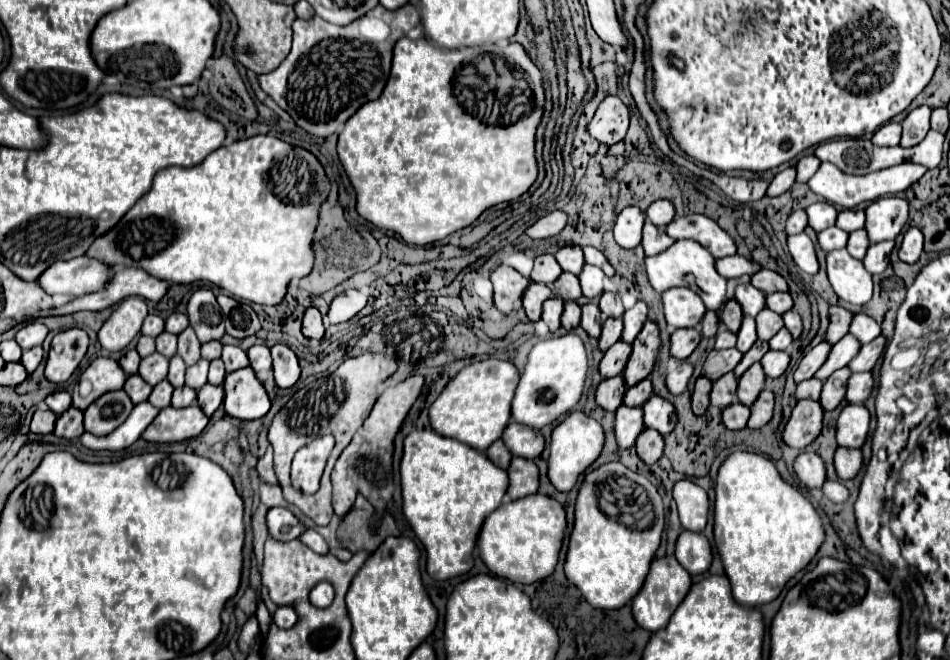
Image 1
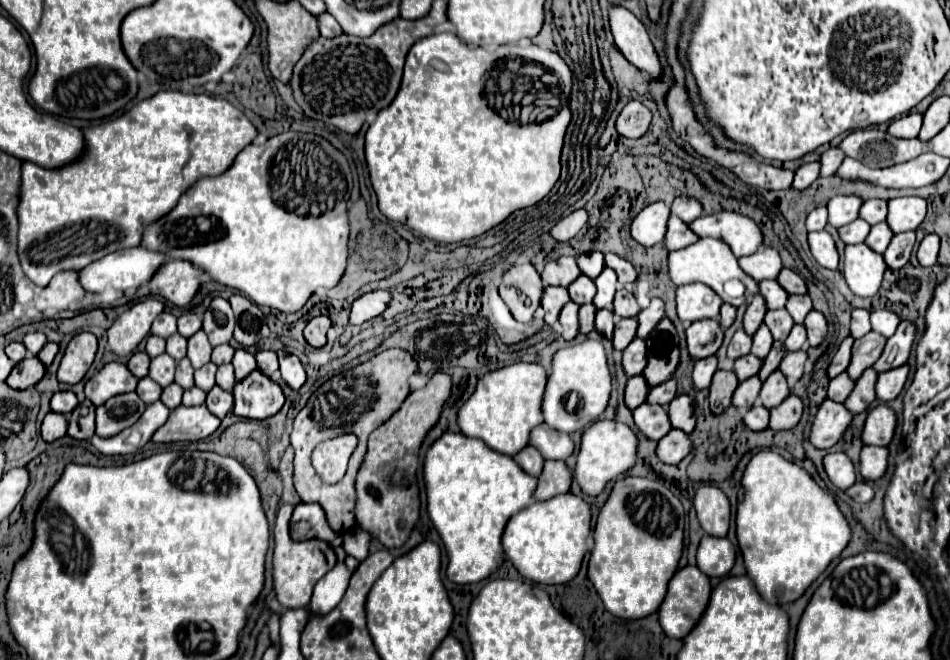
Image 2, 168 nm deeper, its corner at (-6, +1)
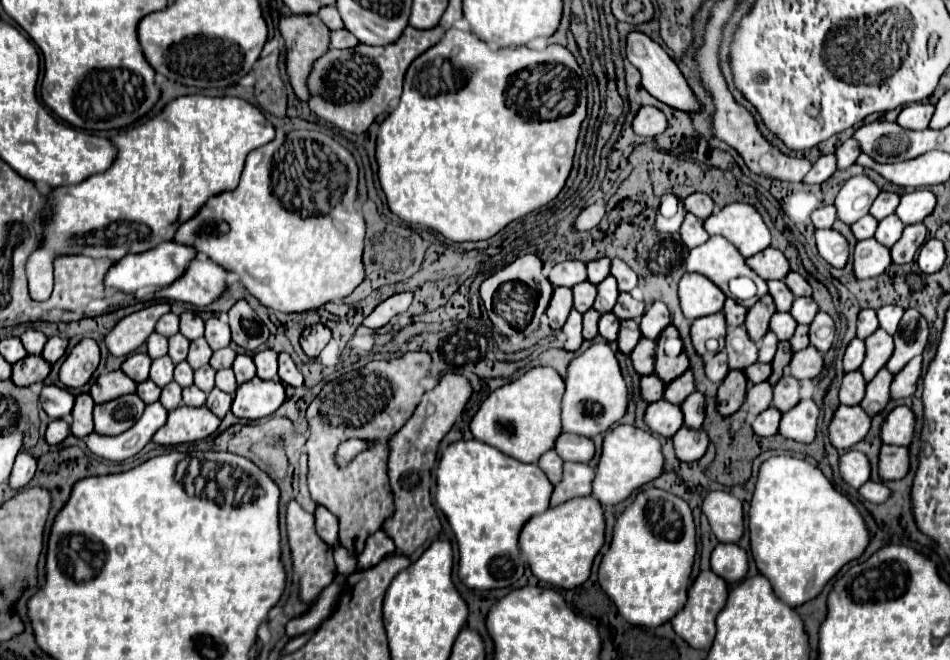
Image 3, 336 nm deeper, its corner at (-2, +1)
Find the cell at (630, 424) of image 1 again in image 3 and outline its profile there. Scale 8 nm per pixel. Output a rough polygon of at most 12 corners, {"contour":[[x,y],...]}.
{"contour":[[658,400],[644,420],[652,432],[672,438],[684,424],[678,404]]}

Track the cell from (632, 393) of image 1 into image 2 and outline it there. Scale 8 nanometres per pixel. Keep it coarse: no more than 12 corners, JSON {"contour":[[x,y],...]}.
{"contour":[[670,378],[648,390],[646,402],[666,406],[676,396]]}

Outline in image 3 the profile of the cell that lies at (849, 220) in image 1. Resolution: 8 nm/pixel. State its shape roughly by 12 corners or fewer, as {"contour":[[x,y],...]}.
{"contour":[[880,192],[870,208],[876,220],[894,214],[900,196]]}

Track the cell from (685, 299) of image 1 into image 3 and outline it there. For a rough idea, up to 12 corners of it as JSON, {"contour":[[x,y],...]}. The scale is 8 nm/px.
{"contour":[[704,274],[680,280],[680,304],[688,320],[724,308],[724,292]]}

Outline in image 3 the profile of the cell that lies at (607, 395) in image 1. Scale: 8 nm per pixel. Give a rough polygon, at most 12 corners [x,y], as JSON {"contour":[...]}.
{"contour":[[656,374],[642,376],[642,398],[656,402],[664,396],[666,382]]}

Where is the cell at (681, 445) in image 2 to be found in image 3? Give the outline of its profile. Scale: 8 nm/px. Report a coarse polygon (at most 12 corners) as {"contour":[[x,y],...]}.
{"contour":[[682,426],[674,440],[676,456],[700,460],[710,438],[704,430]]}

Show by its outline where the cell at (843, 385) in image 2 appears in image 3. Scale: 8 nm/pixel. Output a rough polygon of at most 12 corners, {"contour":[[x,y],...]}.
{"contour":[[860,370],[848,372],[840,386],[840,402],[856,406],[866,394]]}

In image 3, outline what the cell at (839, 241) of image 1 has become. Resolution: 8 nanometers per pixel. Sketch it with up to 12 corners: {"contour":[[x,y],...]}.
{"contour":[[870,214],[852,224],[858,240],[872,238],[878,220]]}

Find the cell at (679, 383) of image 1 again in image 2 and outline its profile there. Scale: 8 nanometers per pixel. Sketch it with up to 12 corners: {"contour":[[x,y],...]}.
{"contour":[[716,356],[694,360],[694,388],[708,388],[716,372]]}

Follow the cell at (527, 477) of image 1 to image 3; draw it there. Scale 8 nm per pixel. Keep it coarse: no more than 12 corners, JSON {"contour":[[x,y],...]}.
{"contour":[[566,462],[550,506],[590,496],[596,470]]}

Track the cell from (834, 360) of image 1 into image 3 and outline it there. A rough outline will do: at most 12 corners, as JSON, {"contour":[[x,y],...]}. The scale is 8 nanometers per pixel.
{"contour":[[878,328],[866,338],[864,378],[870,382],[892,356],[894,340]]}

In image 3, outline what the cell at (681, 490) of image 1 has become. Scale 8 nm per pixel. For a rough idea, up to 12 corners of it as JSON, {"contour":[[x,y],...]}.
{"contour":[[710,492],[702,512],[720,542],[738,542],[744,506],[728,492]]}

